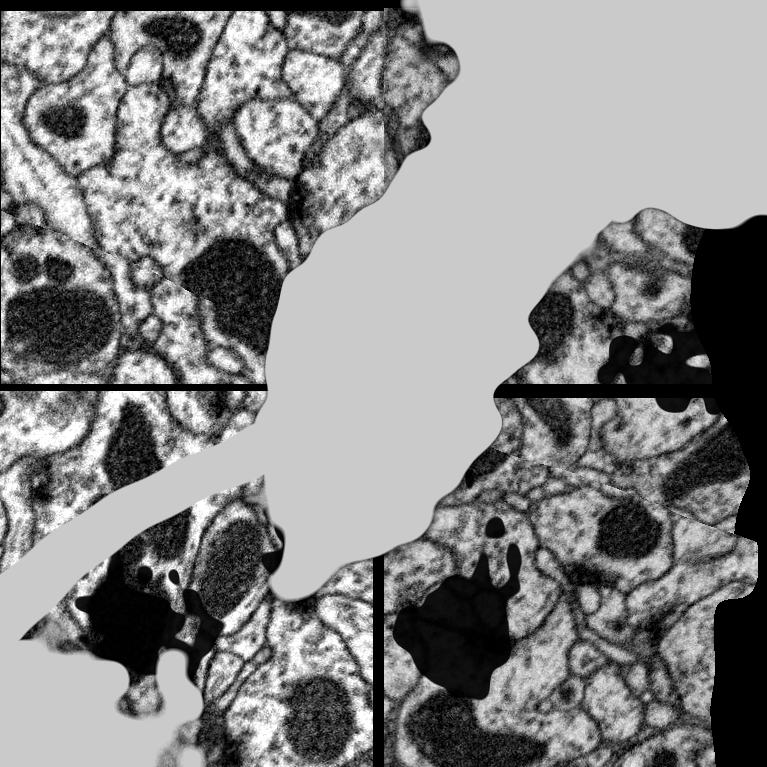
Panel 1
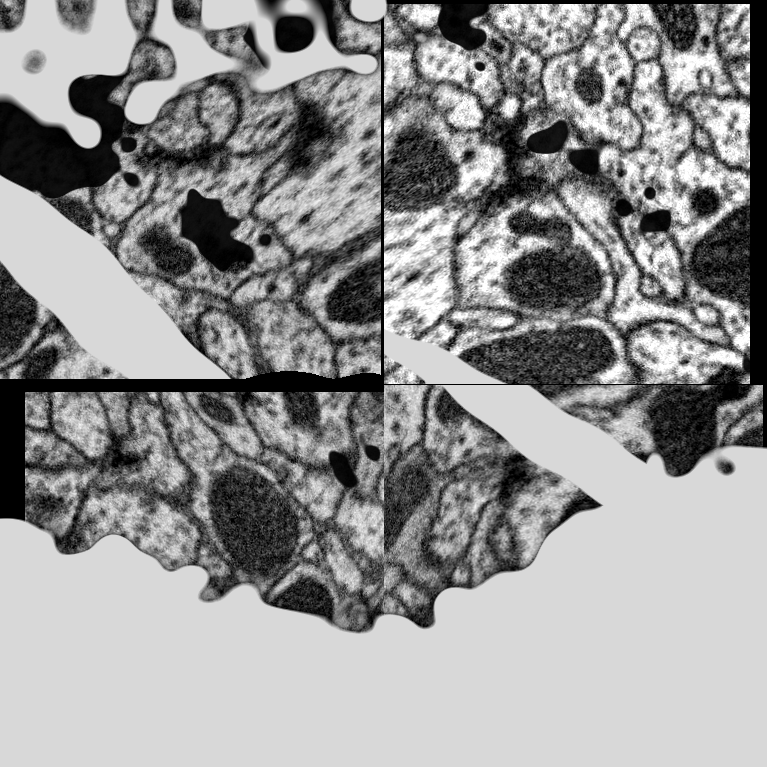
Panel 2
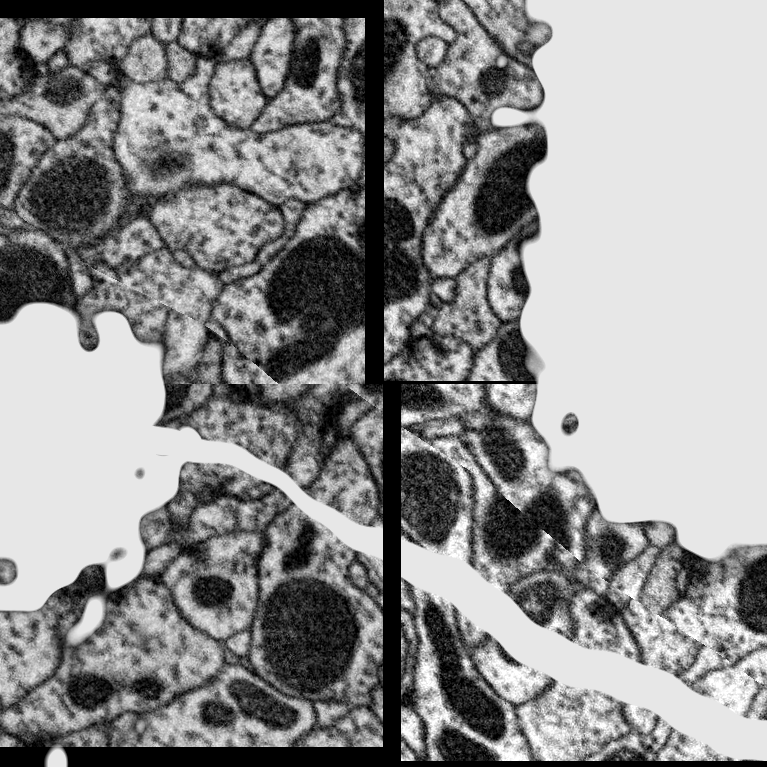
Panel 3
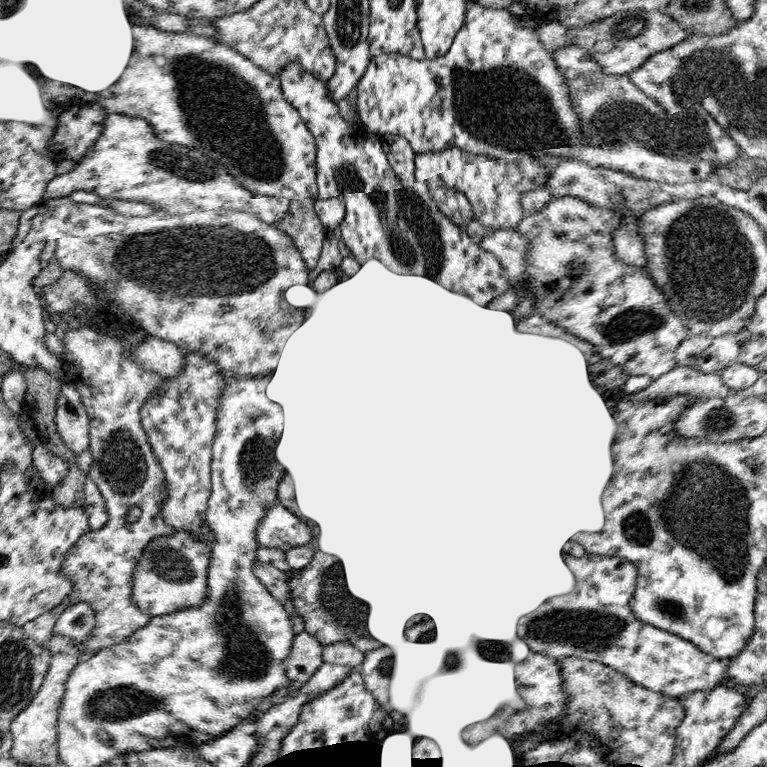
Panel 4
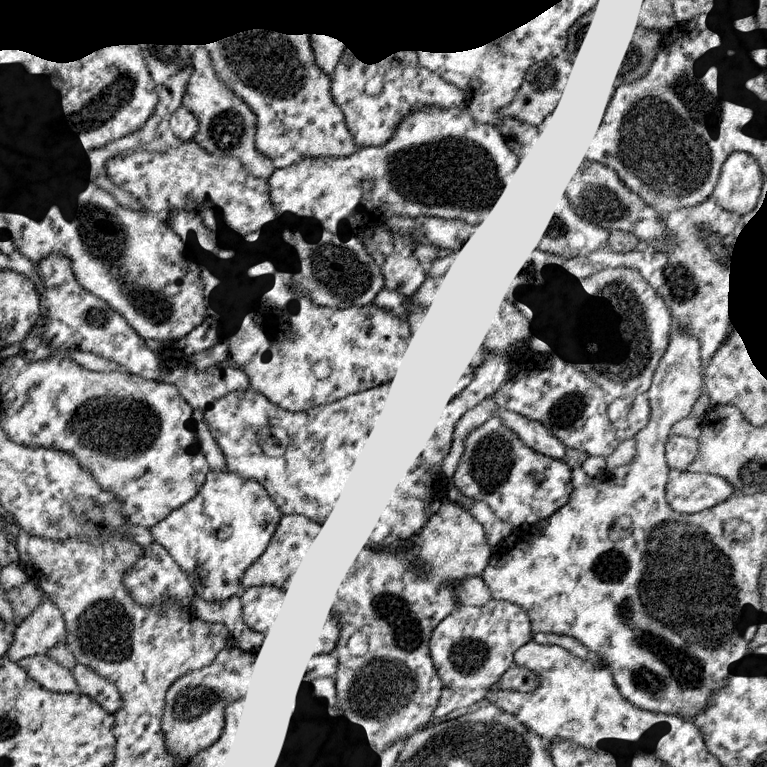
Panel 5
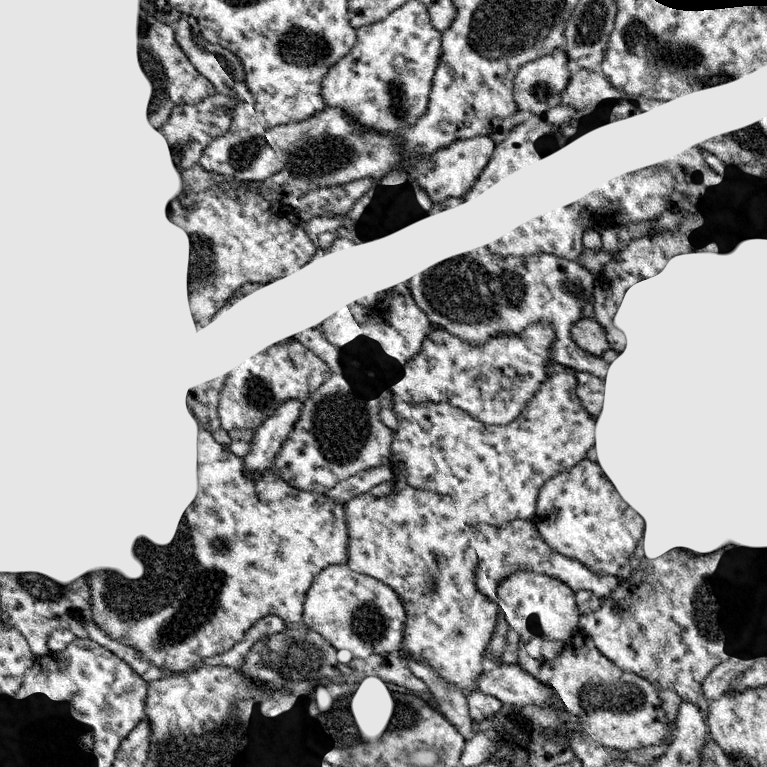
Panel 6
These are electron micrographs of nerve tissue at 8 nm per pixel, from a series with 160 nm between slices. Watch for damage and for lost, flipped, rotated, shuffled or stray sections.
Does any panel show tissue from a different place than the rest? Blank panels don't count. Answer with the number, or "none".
none

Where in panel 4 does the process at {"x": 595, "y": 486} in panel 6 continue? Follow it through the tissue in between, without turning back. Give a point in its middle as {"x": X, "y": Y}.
{"x": 150, "y": 693}

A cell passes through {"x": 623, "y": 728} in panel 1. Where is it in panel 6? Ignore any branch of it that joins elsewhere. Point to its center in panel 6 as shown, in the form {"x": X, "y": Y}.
{"x": 179, "y": 576}

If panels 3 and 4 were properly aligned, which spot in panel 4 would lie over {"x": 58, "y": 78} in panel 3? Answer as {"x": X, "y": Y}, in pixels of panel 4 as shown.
{"x": 626, "y": 14}

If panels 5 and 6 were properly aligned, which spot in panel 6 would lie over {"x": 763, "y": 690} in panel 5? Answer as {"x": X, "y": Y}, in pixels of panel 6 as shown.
{"x": 71, "y": 674}

